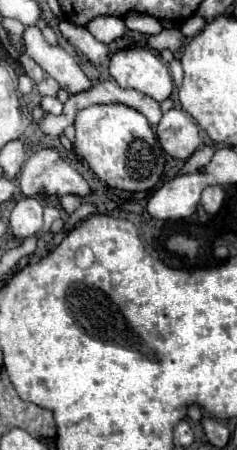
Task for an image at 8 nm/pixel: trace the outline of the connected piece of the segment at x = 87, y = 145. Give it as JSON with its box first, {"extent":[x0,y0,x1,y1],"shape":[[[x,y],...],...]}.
{"extent":[76,105,164,191],"shape":[[[90,105],[76,115],[76,151],[90,169],[110,187],[122,191],[144,191],[158,185],[164,173],[164,151],[146,117],[126,105]]]}

